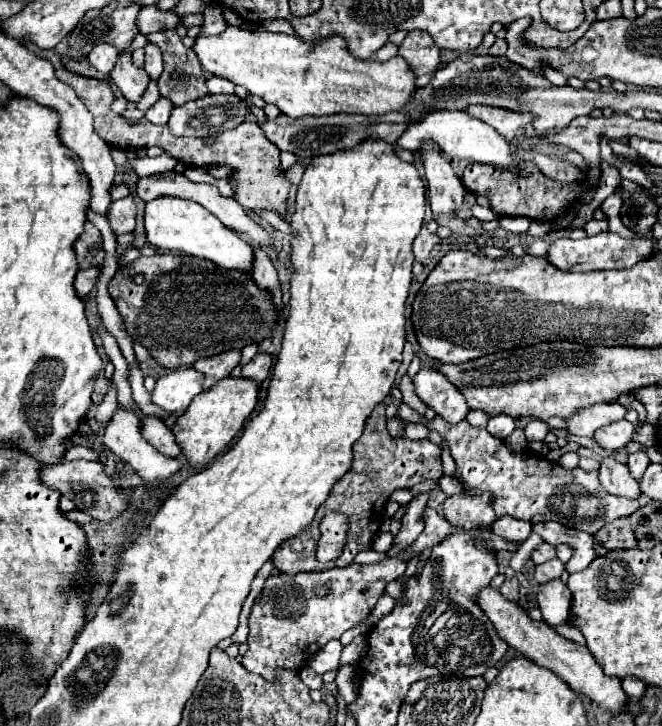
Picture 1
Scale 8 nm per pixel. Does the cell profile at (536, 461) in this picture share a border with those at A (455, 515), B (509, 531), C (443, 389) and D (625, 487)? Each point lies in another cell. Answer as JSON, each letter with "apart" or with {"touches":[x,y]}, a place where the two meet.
{"A":{"touches":[487,492]},"B":{"touches":[515,518]},"C":{"touches":[448,420]},"D":{"touches":[611,492]}}

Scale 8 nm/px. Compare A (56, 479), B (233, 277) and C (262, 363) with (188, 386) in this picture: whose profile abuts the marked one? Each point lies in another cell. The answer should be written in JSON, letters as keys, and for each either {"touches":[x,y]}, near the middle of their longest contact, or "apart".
{"A":"apart","B":{"touches":[181,367]},"C":"apart"}

